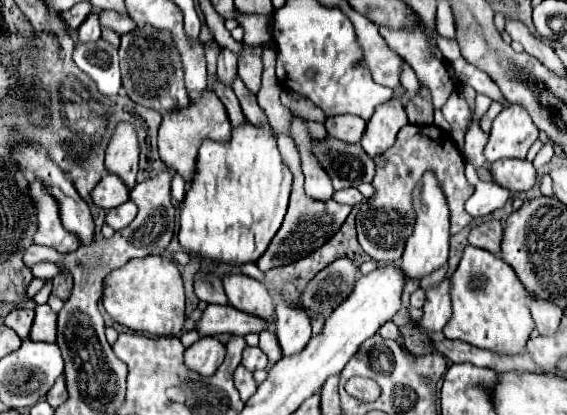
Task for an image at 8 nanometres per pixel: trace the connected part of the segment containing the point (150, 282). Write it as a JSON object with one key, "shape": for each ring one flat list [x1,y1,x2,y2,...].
{"shape":[[167,257,131,259,127,265,111,271,103,285,103,307,113,321,133,331,151,335,179,335,185,323,185,293,181,273]]}

